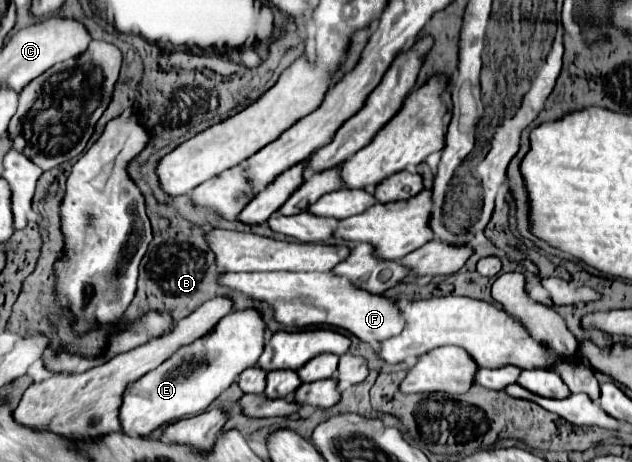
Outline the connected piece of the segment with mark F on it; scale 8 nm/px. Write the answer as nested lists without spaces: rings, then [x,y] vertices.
[[[224,273],[220,277],[220,285],[242,291],[248,297],[268,301],[274,307],[276,321],[294,329],[330,325],[354,333],[360,341],[380,343],[398,335],[406,323],[396,301],[358,289],[348,277],[338,277],[334,273]]]

